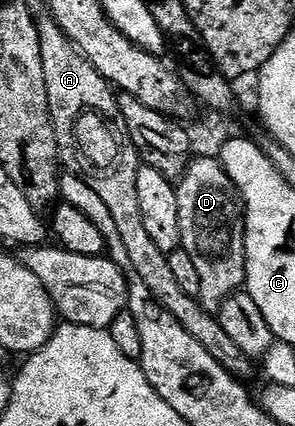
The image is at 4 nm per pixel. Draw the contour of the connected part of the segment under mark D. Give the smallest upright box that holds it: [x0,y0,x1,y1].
[175,156,246,314]

